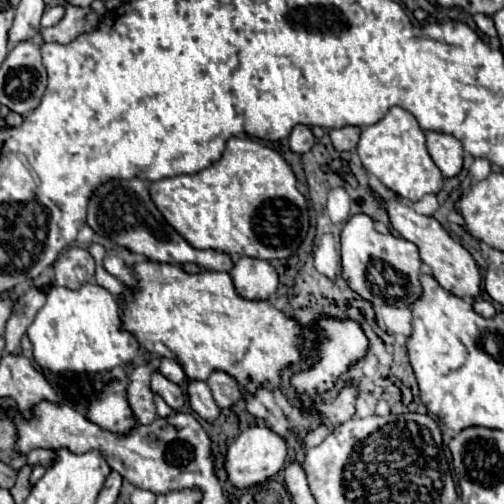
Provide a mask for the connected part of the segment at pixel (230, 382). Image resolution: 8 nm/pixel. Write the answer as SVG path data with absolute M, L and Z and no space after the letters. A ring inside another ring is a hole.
M212 371L206 383L208 383L218 407L230 407L238 399L242 399L242 393L238 391L236 379L224 371Z

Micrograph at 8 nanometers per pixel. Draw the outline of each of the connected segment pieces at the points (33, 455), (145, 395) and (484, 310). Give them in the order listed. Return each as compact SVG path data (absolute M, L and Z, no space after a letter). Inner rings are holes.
M38 448L28 453L26 457L28 465L41 465L47 468L55 459L55 453L50 449Z
M154 359L150 365L134 367L130 375L130 385L126 389L132 415L142 425L156 419L156 405L150 393L150 369L153 368L158 368L158 359Z
M478 297L478 299L474 299L474 303L472 303L472 305L474 305L474 311L476 311L478 315L482 315L484 319L490 319L490 317L494 317L494 315L496 315L496 309L494 309L488 301L484 301L484 299L480 299L480 297Z

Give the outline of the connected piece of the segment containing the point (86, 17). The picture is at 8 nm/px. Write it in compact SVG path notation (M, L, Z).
M66 5L66 15L64 19L48 29L42 29L42 37L46 39L54 39L56 43L70 43L70 39L74 39L74 35L80 35L82 31L92 31L94 27L98 27L100 17L96 15L96 11L88 9L80 9L80 7L70 7Z

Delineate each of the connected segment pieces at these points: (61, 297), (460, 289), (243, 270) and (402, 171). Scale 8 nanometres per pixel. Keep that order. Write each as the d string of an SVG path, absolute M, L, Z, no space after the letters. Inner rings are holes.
M86 283L80 289L54 285L26 333L32 343L34 361L52 373L110 371L118 365L132 363L140 351L132 335L120 331L118 301L110 291L96 283Z
M384 199L384 207L390 215L390 223L392 227L406 239L412 241L418 251L420 251L420 259L432 269L434 279L440 283L442 289L450 291L452 295L466 299L466 297L476 297L480 293L480 271L476 261L472 259L472 255L458 243L454 241L444 229L442 225L434 219L434 217L426 217L426 215L418 215L412 207L396 201L396 199Z
M244 257L238 259L234 271L230 271L236 293L248 301L262 301L276 293L278 275L268 261Z
M390 107L388 113L374 125L364 127L356 153L362 161L362 167L374 175L386 189L398 193L404 199L418 201L426 193L438 193L442 189L442 175L426 151L424 131L402 107Z

